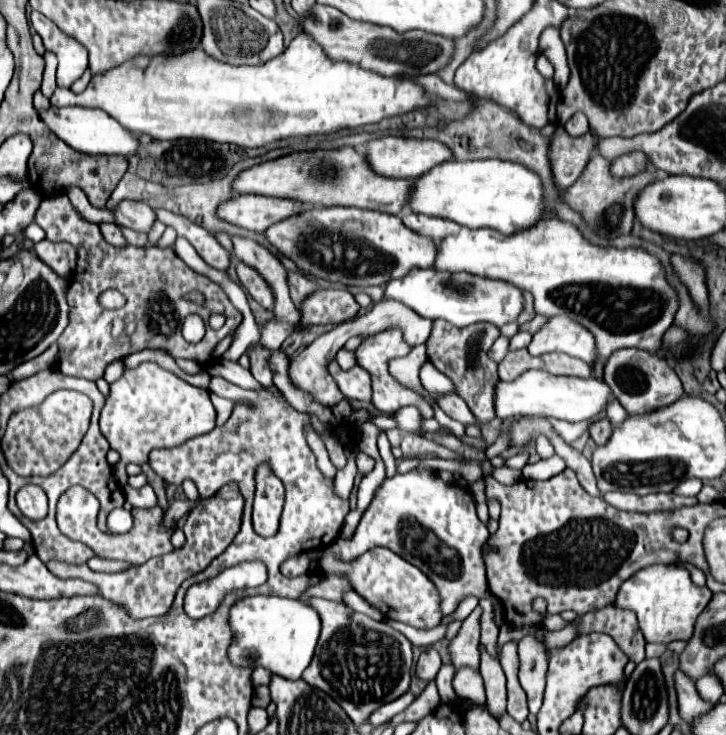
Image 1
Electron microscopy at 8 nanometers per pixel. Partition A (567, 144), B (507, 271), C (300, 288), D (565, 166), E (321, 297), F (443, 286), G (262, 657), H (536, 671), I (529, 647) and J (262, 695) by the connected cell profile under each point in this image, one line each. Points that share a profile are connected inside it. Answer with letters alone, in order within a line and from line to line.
A D
B
C
E
F
G
H I
J

